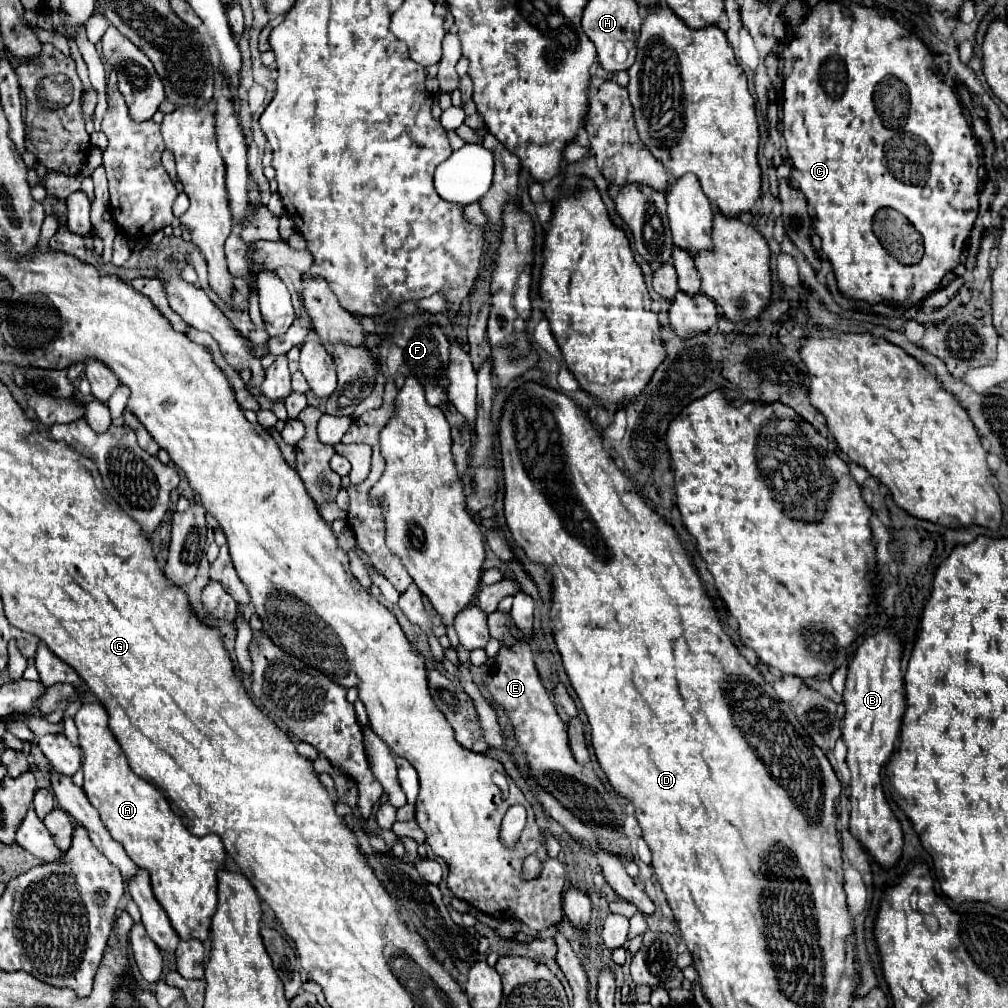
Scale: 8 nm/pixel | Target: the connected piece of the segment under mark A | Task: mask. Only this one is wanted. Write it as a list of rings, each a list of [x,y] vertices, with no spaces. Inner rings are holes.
[[[84,703],[74,717],[78,729],[78,743],[84,751],[84,791],[92,807],[100,813],[104,827],[120,841],[128,857],[150,873],[152,889],[168,913],[168,919],[180,939],[206,941],[218,903],[216,873],[224,869],[226,851],[222,841],[194,837],[170,809],[166,797],[132,773],[126,755],[108,729],[108,713],[98,703]]]

